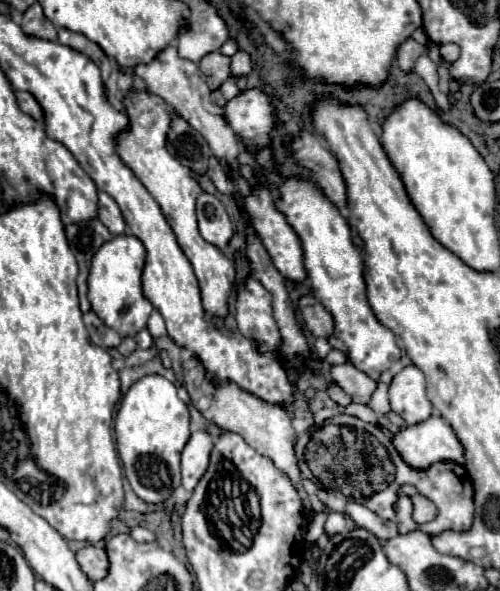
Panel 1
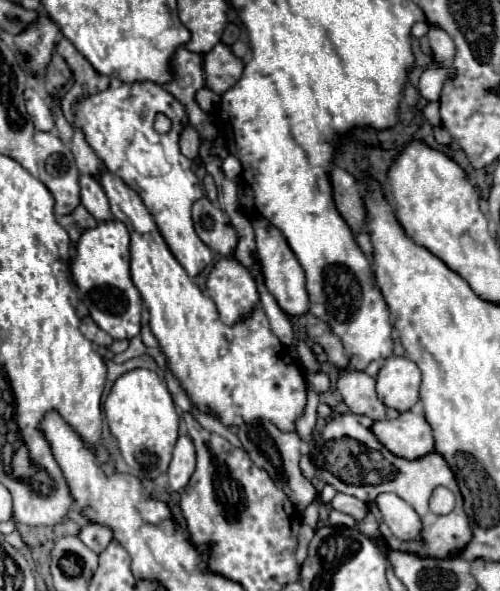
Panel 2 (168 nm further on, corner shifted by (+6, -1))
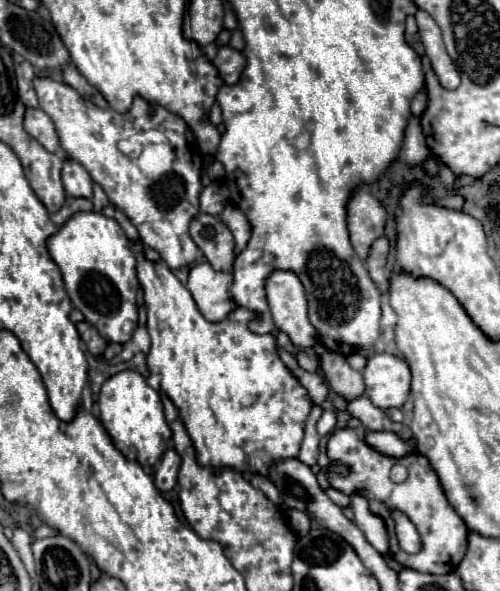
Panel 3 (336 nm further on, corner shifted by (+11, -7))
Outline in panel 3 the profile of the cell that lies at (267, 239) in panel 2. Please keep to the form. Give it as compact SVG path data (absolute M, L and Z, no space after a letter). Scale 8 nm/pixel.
M272 271L266 277L266 299L270 303L272 319L296 347L314 347L318 337L308 321L306 293L292 271Z

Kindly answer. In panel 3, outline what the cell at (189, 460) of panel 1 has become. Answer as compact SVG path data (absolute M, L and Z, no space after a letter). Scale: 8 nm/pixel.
M168 449L158 463L158 471L154 473L156 487L160 491L170 491L178 481L178 471L180 471L180 455L176 453L176 449Z

